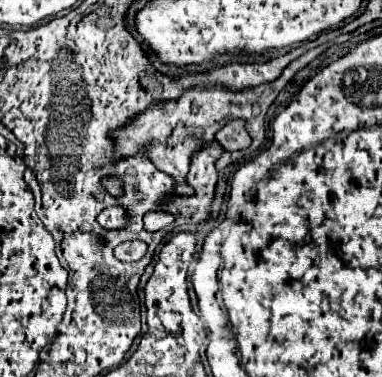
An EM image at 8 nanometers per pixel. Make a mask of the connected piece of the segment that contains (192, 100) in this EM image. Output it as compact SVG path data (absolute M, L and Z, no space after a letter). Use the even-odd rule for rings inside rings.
M352 33L342 34L335 38L333 41L320 45L316 48L310 49L298 59L292 61L284 73L272 81L272 83L264 83L258 85L256 89L244 89L242 93L232 93L228 89L220 89L220 87L210 87L210 89L188 89L178 101L168 101L168 103L160 103L160 105L152 105L146 113L138 115L126 129L122 129L120 133L116 133L116 141L118 141L118 157L128 157L134 155L136 151L140 151L142 147L146 147L150 143L150 151L154 151L156 145L188 145L188 151L192 151L194 147L198 147L204 141L214 141L216 131L232 117L242 117L246 119L246 127L248 133L252 137L252 145L248 149L242 151L226 151L218 161L216 161L216 169L224 169L226 165L248 157L250 153L254 153L260 143L264 141L266 135L266 127L264 127L264 117L268 107L272 105L272 101L276 99L276 95L284 89L286 83L296 75L296 71L300 71L302 67L308 65L315 58L320 56L330 46L341 44L349 40ZM196 129L196 133L192 133Z

